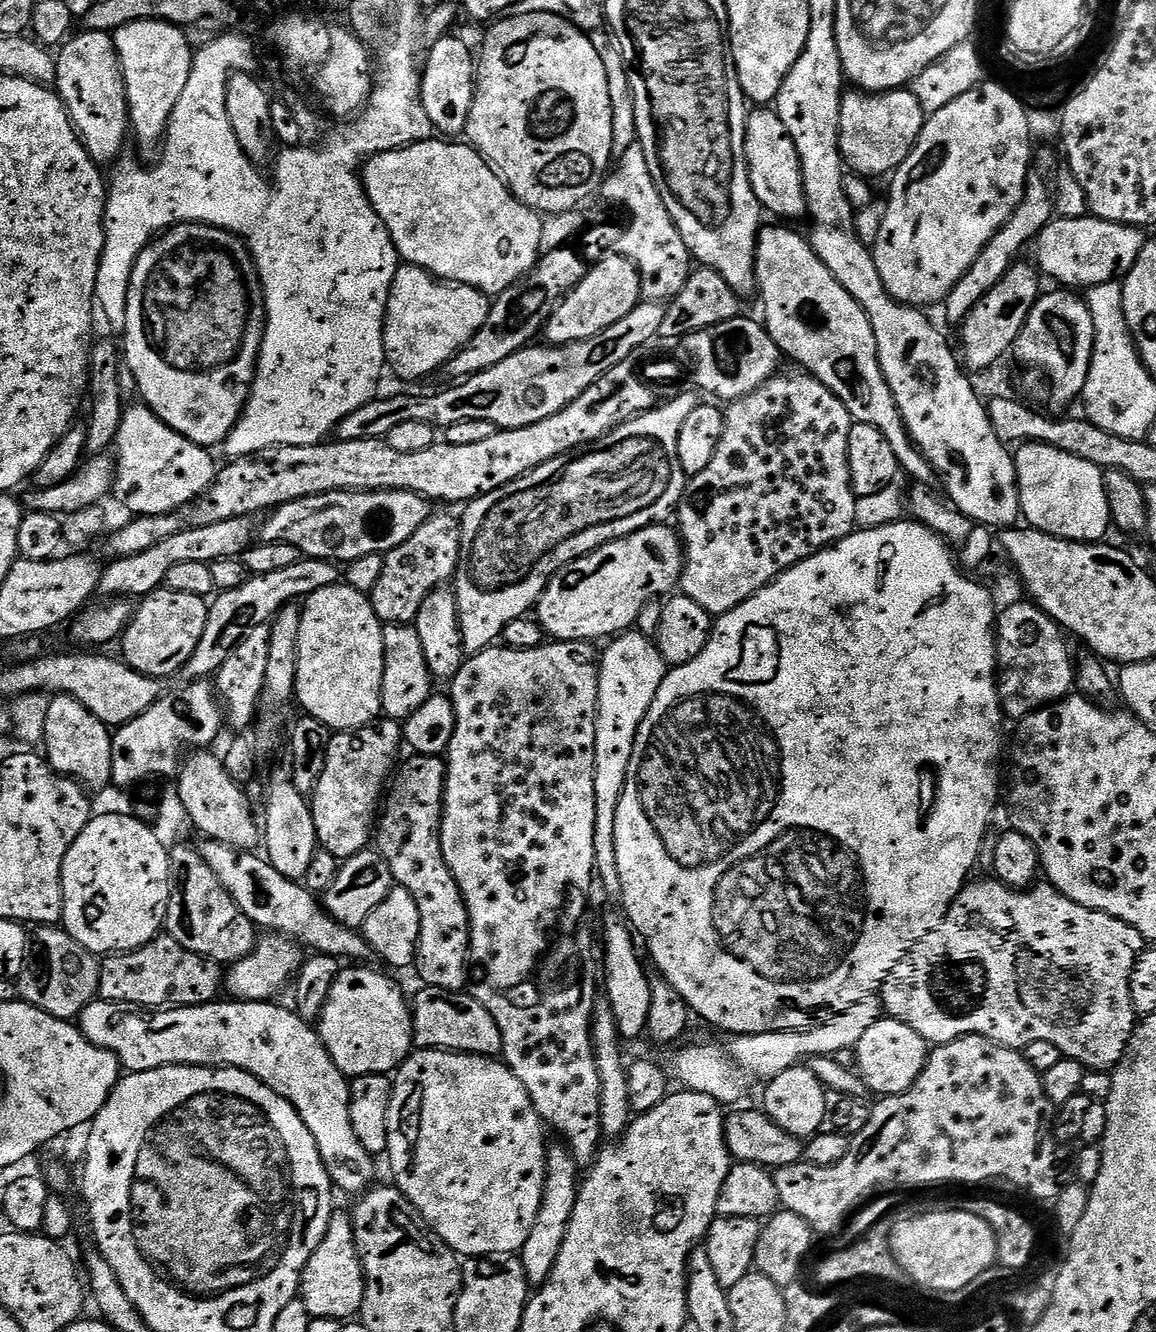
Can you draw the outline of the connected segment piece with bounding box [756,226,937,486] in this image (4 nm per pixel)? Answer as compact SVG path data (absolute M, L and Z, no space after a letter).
M761 227L760 237L756 239L756 286L758 297L764 303L762 323L768 329L770 338L779 346L781 353L792 360L797 360L799 367L805 373L811 374L823 382L830 391L850 410L855 423L866 423L882 432L882 437L894 450L894 456L899 464L899 471L917 485L931 485L931 480L937 479L936 471L930 462L916 449L910 434L904 425L902 414L894 402L894 394L882 374L882 366L878 362L878 342L874 342L874 326L870 326L870 318L854 302L854 298L840 285L838 278L826 270L822 258L812 249L811 243L795 232L795 227L768 228Z

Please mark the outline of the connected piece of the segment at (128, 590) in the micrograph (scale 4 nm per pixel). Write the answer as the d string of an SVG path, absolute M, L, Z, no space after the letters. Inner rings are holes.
M239 516L234 519L227 519L226 522L216 522L213 525L188 528L178 534L171 535L170 538L163 539L158 545L152 546L149 550L144 550L140 554L122 556L113 559L103 567L100 576L99 593L108 598L143 598L155 592L161 587L167 571L171 567L183 562L202 562L203 564L212 563L216 560L235 559L243 555L246 548L251 547L254 540L254 530L250 528L254 523L251 517Z

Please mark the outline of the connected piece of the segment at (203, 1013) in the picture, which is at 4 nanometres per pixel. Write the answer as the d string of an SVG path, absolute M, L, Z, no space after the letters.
M97 998L89 1002L89 1004L80 1011L78 1027L80 1033L82 1033L93 1046L106 1050L110 1054L114 1054L118 1058L121 1069L128 1074L145 1072L146 1070L158 1070L159 1068L174 1066L175 1064L195 1064L202 1068L240 1068L244 1072L248 1072L254 1078L261 1080L266 1086L270 1086L270 1090L274 1090L274 1094L286 1098L286 1102L290 1102L294 1106L294 1110L302 1118L302 1122L306 1122L310 1134L314 1134L314 1142L318 1146L318 1154L326 1166L326 1174L331 1178L333 1185L335 1185L339 1191L341 1188L344 1192L356 1192L355 1194L367 1192L369 1188L373 1187L375 1181L372 1179L376 1176L377 1161L366 1150L366 1146L362 1146L362 1142L358 1142L358 1134L354 1134L354 1126L350 1122L349 1077L345 1076L343 1072L340 1072L338 1066L334 1066L334 1062L326 1050L326 1046L320 1040L319 1031L317 1031L313 1025L307 1024L307 1022L291 1007L279 1008L279 1003L276 1002L246 1000L243 1002L227 1002L228 1004L220 1003L221 1002L193 1004L191 1006L177 1006L174 1008L165 1008L163 1010L145 1010L143 1008L137 1008L135 1004L119 1004L118 1002L110 1002L109 1000Z

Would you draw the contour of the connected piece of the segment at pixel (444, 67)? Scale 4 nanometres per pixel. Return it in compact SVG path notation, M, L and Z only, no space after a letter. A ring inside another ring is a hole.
M456 34L443 36L428 52L422 64L420 101L433 129L444 138L460 138L465 135L470 106L476 93L476 66L474 52L471 52Z

